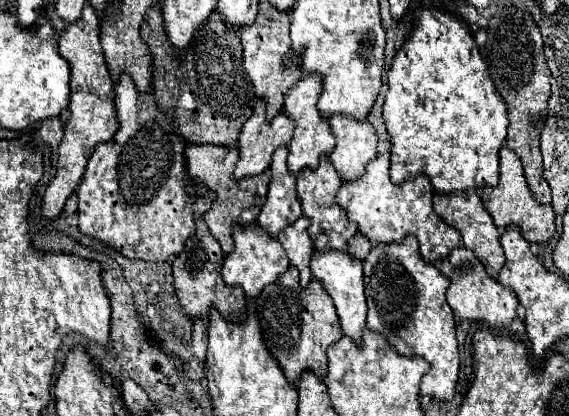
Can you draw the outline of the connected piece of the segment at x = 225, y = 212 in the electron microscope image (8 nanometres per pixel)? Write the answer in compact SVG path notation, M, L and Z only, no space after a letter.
M186 143L186 165L188 173L196 179L196 183L204 183L208 191L216 193L216 201L212 203L210 211L206 211L202 217L212 231L212 235L220 241L224 255L228 255L234 249L234 239L232 239L232 225L250 225L258 219L258 213L266 201L266 191L270 183L270 169L262 171L260 175L236 179L234 165L236 165L236 155L238 155L238 145L226 147L226 145L210 145L210 143Z

